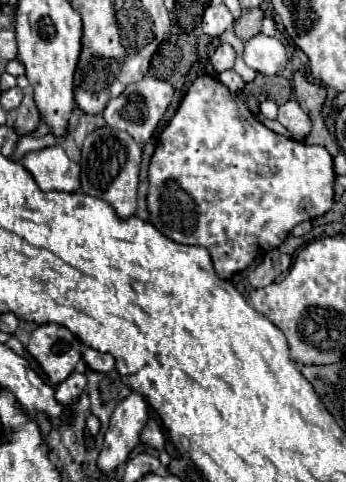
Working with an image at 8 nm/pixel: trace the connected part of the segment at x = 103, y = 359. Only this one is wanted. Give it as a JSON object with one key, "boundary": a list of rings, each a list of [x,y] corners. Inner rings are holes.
{"boundary":[[[86,348],[84,354],[82,354],[82,358],[96,372],[110,372],[110,370],[114,370],[114,358],[110,354],[98,352],[94,348]]]}

